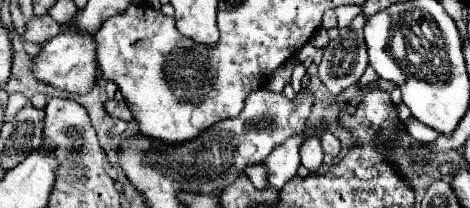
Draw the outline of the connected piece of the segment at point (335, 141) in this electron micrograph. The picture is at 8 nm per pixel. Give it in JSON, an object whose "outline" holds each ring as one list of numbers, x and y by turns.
{"outline":[[324,133,322,137,320,137,320,141,322,141,322,149,324,149,324,153,326,155,332,155,332,157,336,157,338,153,340,153,340,149,342,149,342,145,340,145,340,139,336,137,336,135,332,135,332,133]]}

